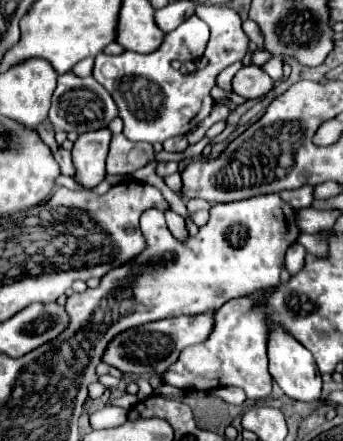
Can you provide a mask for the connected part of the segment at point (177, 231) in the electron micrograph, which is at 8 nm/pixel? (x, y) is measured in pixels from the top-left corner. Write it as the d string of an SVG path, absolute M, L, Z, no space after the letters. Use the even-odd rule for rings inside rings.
M169 209L164 212L165 220L169 230L176 239L185 241L189 236L187 229L185 228L185 220L173 210Z

